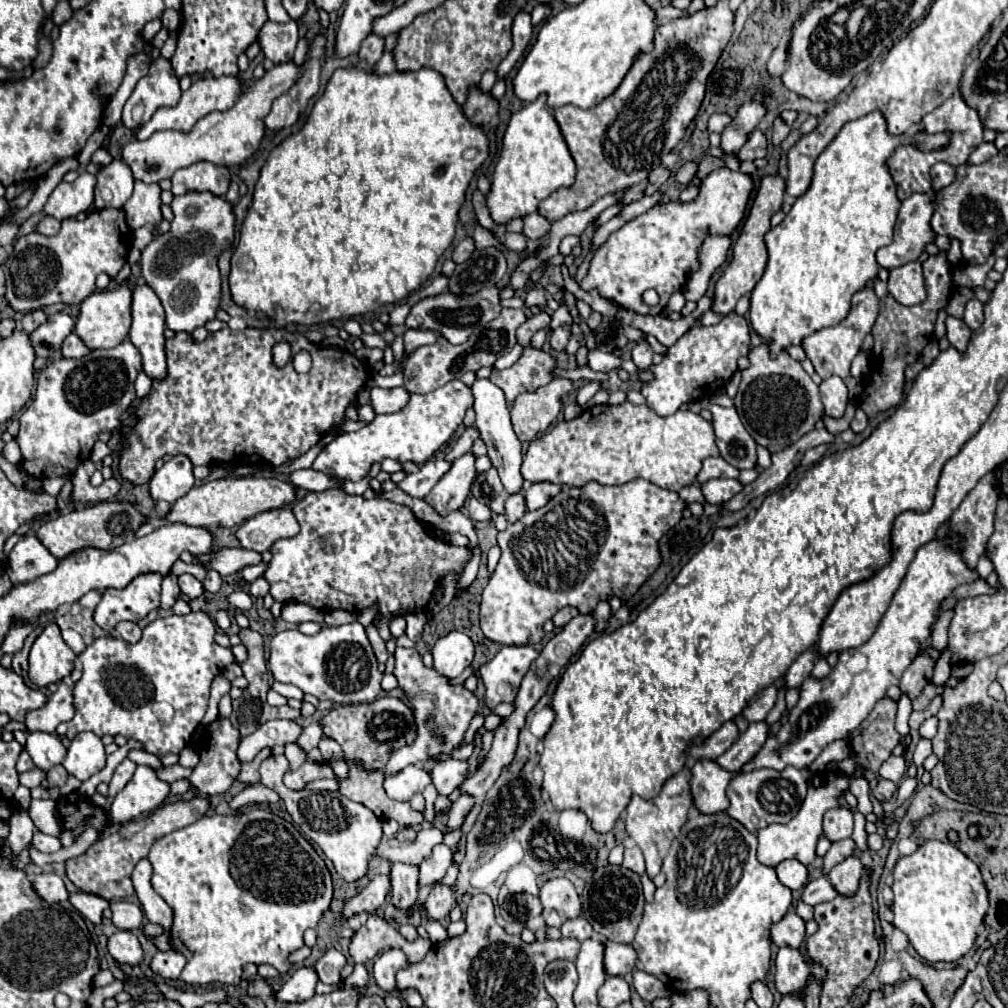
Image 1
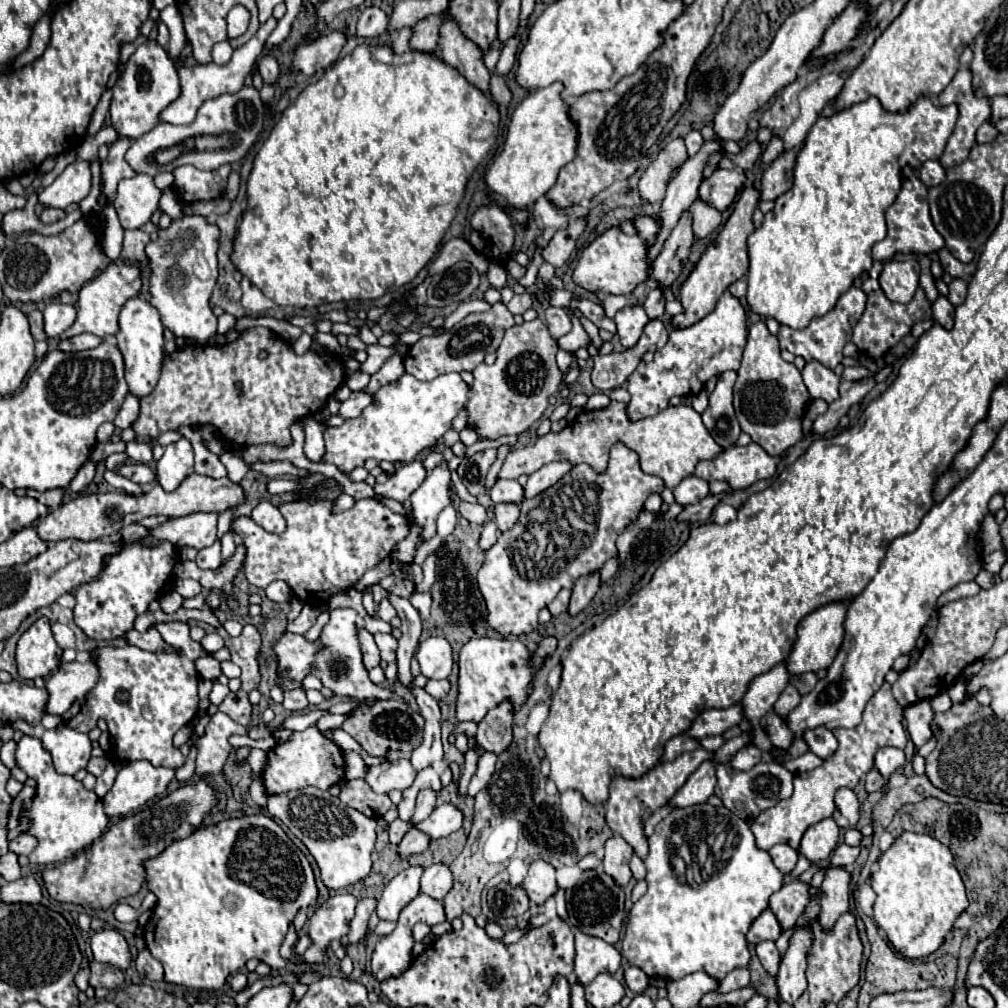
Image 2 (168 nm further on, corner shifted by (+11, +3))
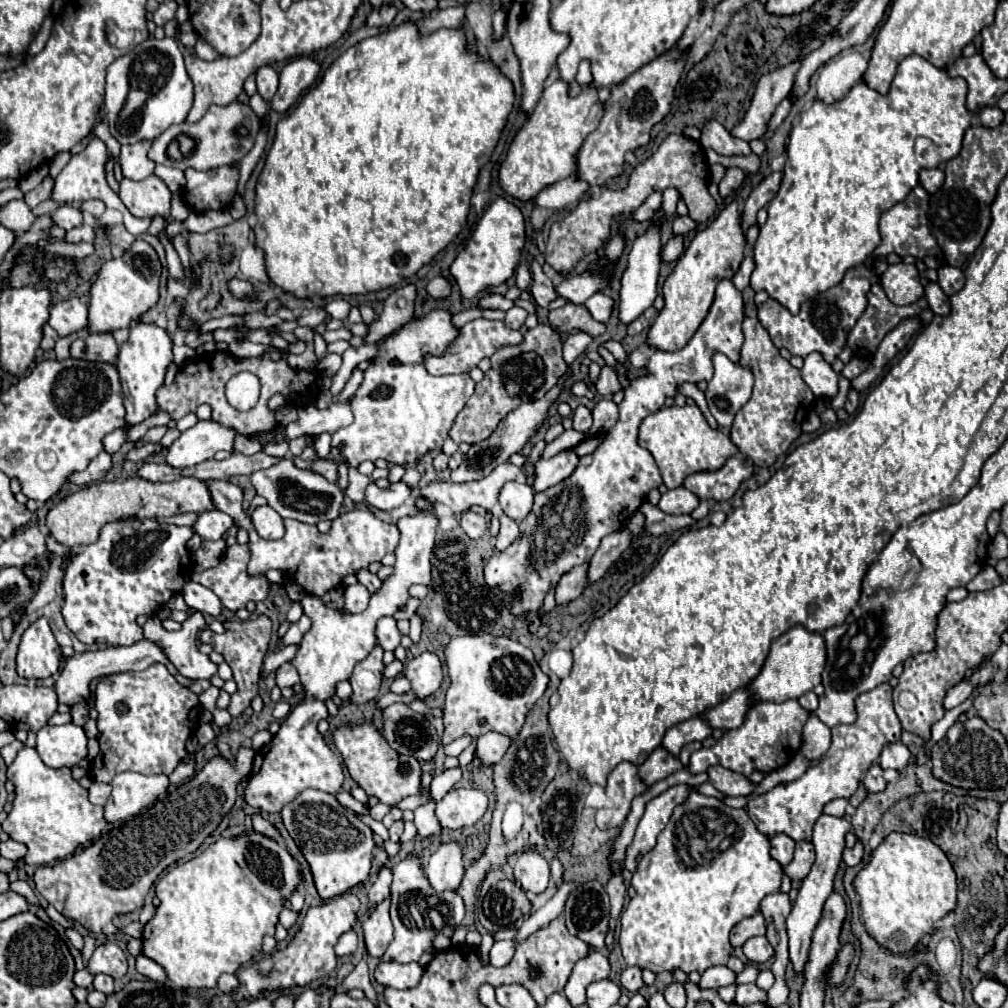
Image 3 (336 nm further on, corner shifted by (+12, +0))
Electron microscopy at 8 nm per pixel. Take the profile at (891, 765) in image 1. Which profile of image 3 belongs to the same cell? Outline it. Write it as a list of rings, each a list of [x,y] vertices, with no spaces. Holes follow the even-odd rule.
[[[899,741],[899,743],[889,743],[881,751],[881,767],[883,769],[905,769],[909,763],[909,749]]]

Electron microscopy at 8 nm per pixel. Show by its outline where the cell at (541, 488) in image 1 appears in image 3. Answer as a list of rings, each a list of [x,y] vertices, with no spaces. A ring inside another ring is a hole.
[[[573,449],[559,451],[551,459],[541,459],[535,465],[533,489],[535,491],[545,491],[545,489],[561,483],[563,479],[567,479],[575,471],[577,463],[579,463],[579,457],[577,457],[577,453]]]

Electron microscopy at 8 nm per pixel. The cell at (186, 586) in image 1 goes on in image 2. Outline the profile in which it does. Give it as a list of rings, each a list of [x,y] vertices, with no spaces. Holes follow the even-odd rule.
[[[176,580],[174,586],[184,598],[192,598],[192,596],[196,596],[202,590],[202,586],[196,580]]]

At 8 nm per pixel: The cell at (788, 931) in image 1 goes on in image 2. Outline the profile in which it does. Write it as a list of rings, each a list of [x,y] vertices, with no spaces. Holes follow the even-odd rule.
[[[764,910],[764,912],[754,920],[754,924],[750,926],[746,938],[748,938],[748,942],[752,942],[752,944],[758,944],[758,942],[762,942],[762,940],[772,940],[772,942],[776,942],[776,940],[780,938],[780,934],[782,934],[782,926],[778,924],[778,918],[774,916],[774,912]]]

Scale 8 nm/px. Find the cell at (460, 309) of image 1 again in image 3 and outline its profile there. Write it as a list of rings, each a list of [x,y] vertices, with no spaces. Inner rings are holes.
[[[323,307],[304,309],[299,316],[297,324],[299,326],[313,328],[324,322],[326,316],[327,312],[324,310]]]

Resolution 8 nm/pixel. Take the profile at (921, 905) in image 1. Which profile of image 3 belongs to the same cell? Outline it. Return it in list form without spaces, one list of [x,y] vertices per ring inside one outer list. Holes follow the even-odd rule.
[[[889,833],[883,839],[883,843],[871,853],[869,863],[857,873],[853,889],[859,897],[863,925],[873,939],[891,953],[911,951],[923,935],[933,933],[933,923],[945,917],[957,905],[957,879],[947,855],[931,839],[907,833]]]

